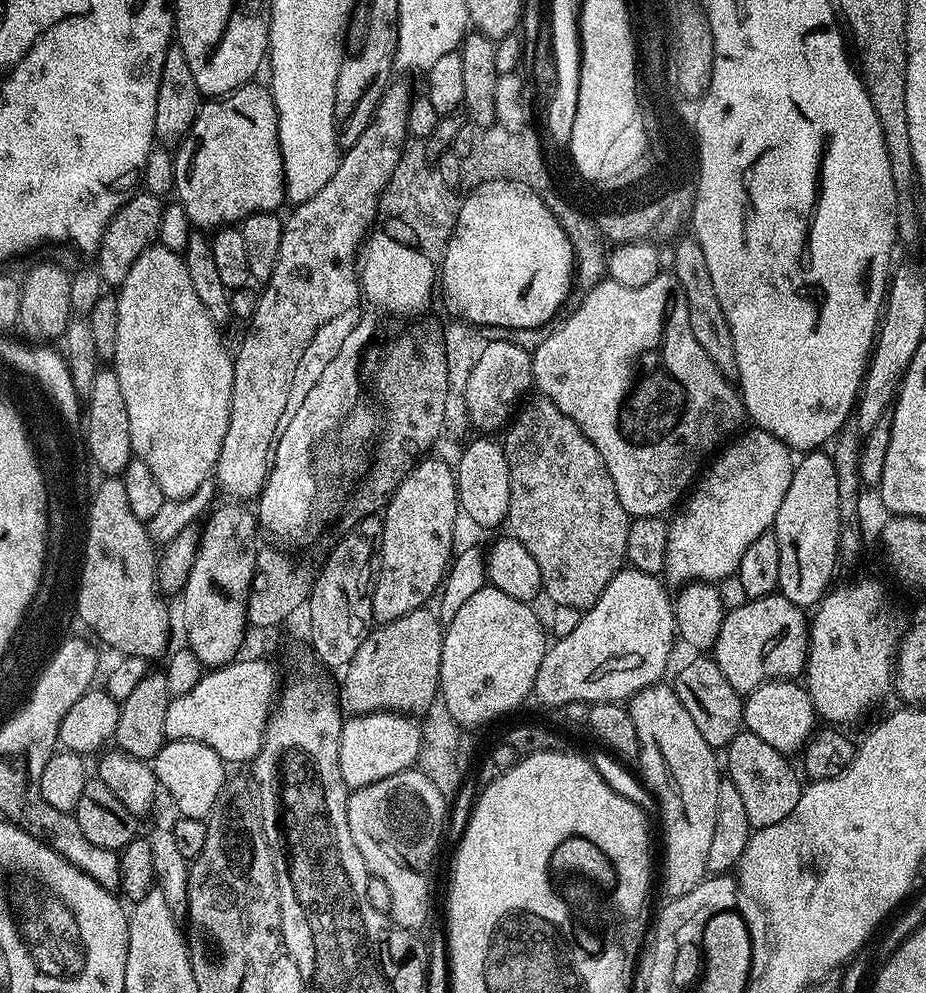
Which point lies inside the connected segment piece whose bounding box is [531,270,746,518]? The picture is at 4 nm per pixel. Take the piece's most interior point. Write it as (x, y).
(624, 366)

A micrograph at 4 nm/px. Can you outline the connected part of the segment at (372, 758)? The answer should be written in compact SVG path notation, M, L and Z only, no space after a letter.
M371 712L365 716L355 714L345 719L340 731L340 769L344 784L349 788L361 788L370 786L374 782L382 782L382 778L390 778L390 774L405 772L417 763L421 748L421 721L403 712Z

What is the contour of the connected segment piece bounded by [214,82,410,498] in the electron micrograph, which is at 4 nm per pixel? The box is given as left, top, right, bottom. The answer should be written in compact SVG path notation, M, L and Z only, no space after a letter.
M389 83L372 116L372 123L366 126L366 130L362 130L362 138L358 138L358 142L354 142L354 146L341 155L338 170L334 170L334 178L330 178L330 182L326 182L326 186L322 186L314 198L295 205L291 209L292 213L284 220L282 246L278 246L274 274L263 285L264 293L259 293L254 314L246 324L248 333L240 349L234 352L230 422L226 426L226 438L222 438L222 450L214 469L214 479L221 493L233 492L236 498L259 497L264 483L268 481L270 457L286 417L298 410L302 398L306 398L330 358L340 348L341 333L324 332L324 328L346 319L355 310L356 303L361 303L360 281L356 279L356 254L364 237L375 225L372 223L378 219L380 195L392 171L398 166L406 144L404 140L409 139L409 99L406 85Z

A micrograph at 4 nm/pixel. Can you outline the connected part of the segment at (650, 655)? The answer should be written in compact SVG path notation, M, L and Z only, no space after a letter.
M625 566L610 578L606 590L594 602L592 608L581 615L578 626L566 638L556 640L545 651L542 666L538 666L538 678L534 689L535 699L559 710L566 702L587 704L611 704L627 702L643 688L649 688L661 679L672 656L672 643L677 643L676 616L672 612L673 597L660 576L651 576L642 570Z

